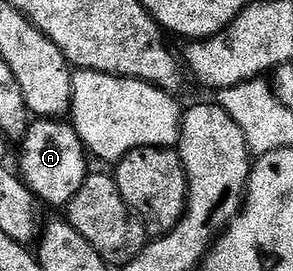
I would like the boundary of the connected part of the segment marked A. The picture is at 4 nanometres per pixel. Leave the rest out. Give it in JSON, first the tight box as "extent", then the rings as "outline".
{"extent":[18,119,90,206],"outline":[[[64,119],[33,120],[19,145],[20,169],[18,168],[18,173],[27,185],[29,193],[33,198],[40,200],[41,197],[48,205],[67,206],[82,187],[84,178],[90,173],[86,146],[76,133],[74,126]]]}

